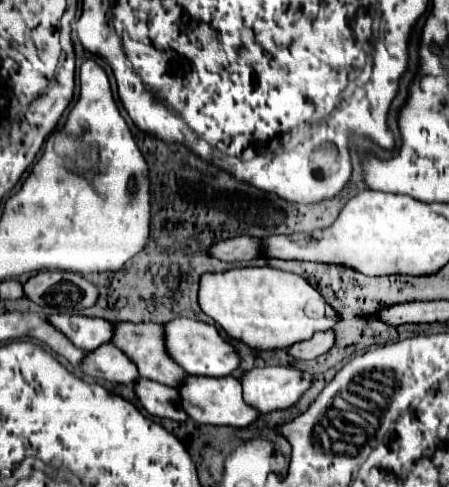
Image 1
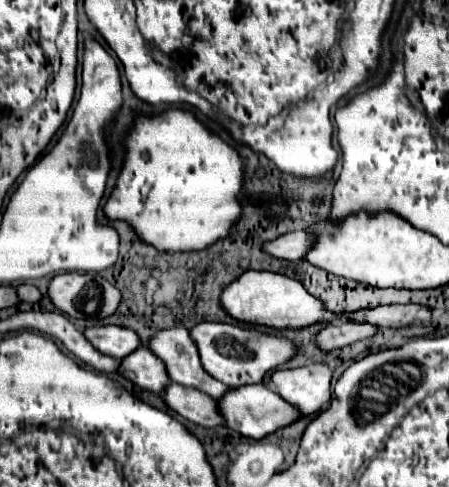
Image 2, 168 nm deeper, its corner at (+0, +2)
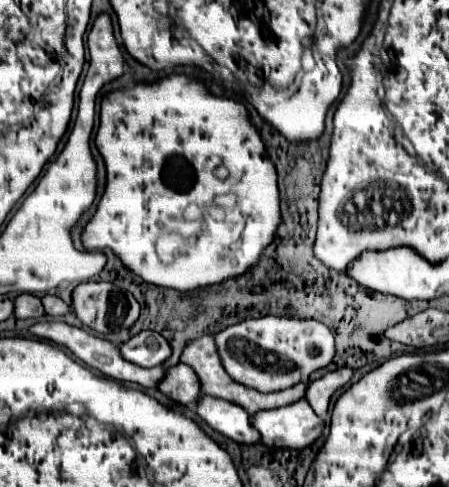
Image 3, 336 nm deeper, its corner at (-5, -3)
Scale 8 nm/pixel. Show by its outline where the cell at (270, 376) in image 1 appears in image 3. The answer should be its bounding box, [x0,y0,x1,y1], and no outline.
[304,367,352,417]

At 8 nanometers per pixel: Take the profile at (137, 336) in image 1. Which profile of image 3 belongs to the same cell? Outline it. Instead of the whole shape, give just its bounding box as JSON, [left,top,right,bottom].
[180,335,306,415]

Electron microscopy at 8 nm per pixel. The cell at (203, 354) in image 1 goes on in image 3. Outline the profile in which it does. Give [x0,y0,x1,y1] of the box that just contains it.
[214,317,334,393]

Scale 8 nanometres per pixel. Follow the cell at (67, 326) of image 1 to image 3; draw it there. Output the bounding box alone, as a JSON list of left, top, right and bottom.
[118,331,170,367]

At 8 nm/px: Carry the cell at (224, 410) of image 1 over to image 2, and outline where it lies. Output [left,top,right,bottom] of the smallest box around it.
[219,384,303,440]

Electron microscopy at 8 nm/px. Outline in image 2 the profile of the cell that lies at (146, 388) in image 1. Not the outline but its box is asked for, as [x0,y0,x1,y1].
[165,382,223,428]

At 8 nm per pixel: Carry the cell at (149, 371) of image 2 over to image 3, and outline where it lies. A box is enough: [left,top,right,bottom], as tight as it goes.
[156,363,200,405]

